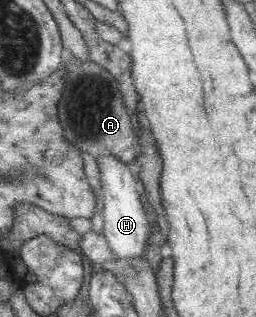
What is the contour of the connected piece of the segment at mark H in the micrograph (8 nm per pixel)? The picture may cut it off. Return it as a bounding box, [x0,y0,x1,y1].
[96,154,150,260]

